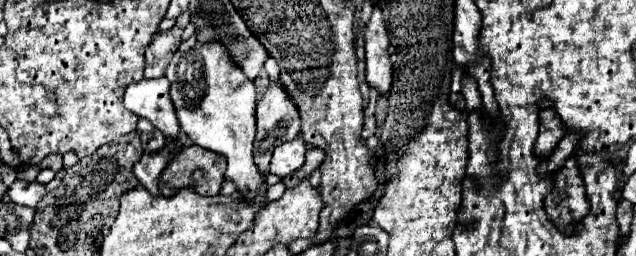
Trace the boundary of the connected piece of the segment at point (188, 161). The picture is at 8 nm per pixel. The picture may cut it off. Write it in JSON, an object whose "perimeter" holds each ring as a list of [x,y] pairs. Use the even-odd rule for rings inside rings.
{"perimeter":[[[182,146],[162,172],[160,184],[170,190],[196,186],[200,194],[216,196],[224,180],[224,168],[224,156],[200,146]],[[192,174],[198,174],[198,178],[192,180]]]}

